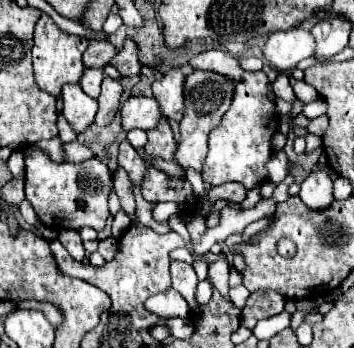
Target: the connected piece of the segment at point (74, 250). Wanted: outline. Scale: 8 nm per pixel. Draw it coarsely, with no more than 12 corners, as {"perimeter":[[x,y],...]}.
{"perimeter":[[63,229],[58,239],[73,259],[85,258],[77,231]]}

